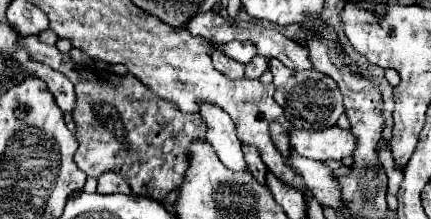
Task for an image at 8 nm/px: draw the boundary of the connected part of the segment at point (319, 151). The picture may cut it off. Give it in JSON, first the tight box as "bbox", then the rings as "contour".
{"bbox":[289,126,357,160],"contour":[[[333,126],[329,130],[297,130],[293,128],[289,132],[289,142],[293,152],[297,152],[303,158],[311,158],[311,160],[343,160],[347,156],[353,154],[353,146],[357,146],[351,130],[341,130],[339,126]]]}

